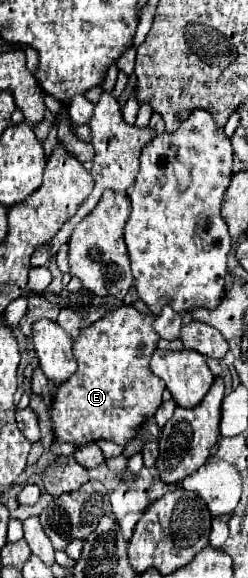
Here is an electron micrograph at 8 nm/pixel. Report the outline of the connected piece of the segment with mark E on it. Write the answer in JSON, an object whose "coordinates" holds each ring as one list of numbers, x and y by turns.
{"coordinates":[[133,305,111,309,105,317,85,327,73,341,77,371,57,387,49,417,57,443,85,445,107,439,125,445,143,421,161,405,165,383,151,371,149,361,161,339,153,331,153,315,139,313]]}

